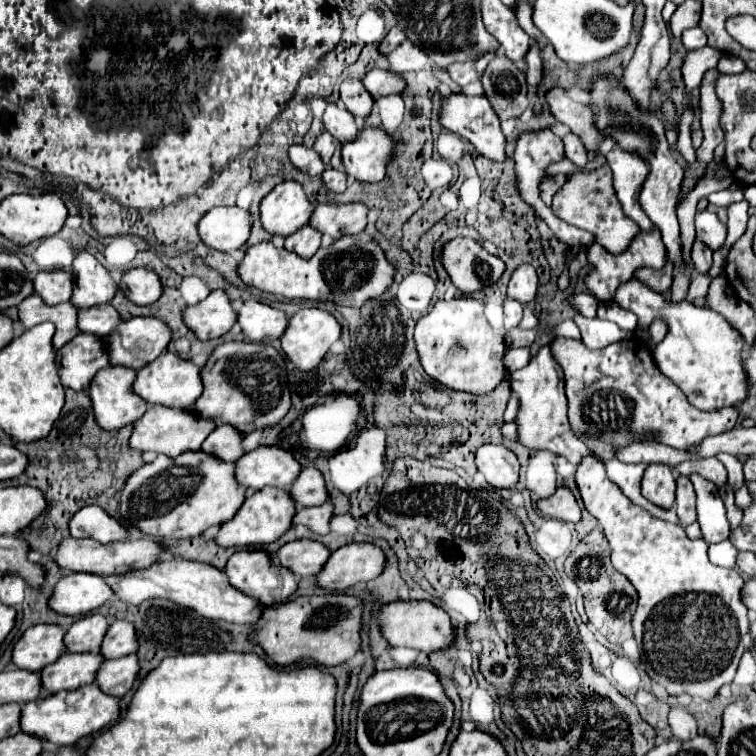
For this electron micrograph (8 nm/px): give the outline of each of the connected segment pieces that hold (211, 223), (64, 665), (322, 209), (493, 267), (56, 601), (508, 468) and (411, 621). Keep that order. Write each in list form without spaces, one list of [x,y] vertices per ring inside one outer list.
[[[213,207],[199,221],[201,239],[217,251],[237,251],[251,235],[251,213],[233,207]]]
[[[63,653],[41,671],[41,683],[49,693],[91,685],[103,661],[99,653]]]
[[[345,203],[345,205],[317,205],[309,225],[321,233],[331,235],[333,239],[343,233],[359,235],[367,225],[367,207],[363,203]]]
[[[455,237],[443,247],[443,265],[463,293],[483,289],[505,271],[505,263],[497,255],[487,253],[477,241],[467,237]]]
[[[71,573],[55,585],[49,607],[63,615],[83,615],[101,607],[111,597],[113,589],[105,577],[95,573]]]
[[[483,445],[475,453],[477,469],[493,487],[509,487],[519,479],[517,455],[503,445]]]
[[[395,601],[381,609],[381,635],[391,647],[413,647],[419,651],[439,651],[455,643],[455,627],[449,615],[429,601]]]

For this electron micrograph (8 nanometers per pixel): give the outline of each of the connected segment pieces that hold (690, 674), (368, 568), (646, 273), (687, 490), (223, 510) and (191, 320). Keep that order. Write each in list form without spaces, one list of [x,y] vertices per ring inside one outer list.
[[[585,459],[575,475],[585,509],[603,525],[611,545],[611,561],[619,573],[635,585],[639,593],[637,613],[633,615],[633,633],[641,649],[641,661],[647,665],[647,675],[663,685],[669,695],[691,695],[695,699],[713,699],[717,689],[731,683],[743,651],[749,647],[747,607],[739,599],[743,577],[733,569],[717,567],[707,557],[707,543],[689,539],[681,525],[665,523],[651,517],[645,509],[633,505],[623,491],[605,475],[601,461]]]
[[[349,543],[331,553],[325,569],[317,575],[321,587],[345,591],[357,583],[379,577],[385,569],[385,553],[373,543]]]
[[[667,259],[663,269],[637,269],[635,277],[645,281],[647,285],[653,285],[653,289],[659,293],[669,291],[669,285],[673,283],[673,263]]]
[[[679,475],[677,477],[677,501],[675,501],[675,511],[681,519],[681,525],[687,527],[689,523],[693,523],[697,519],[695,515],[695,487],[691,483],[689,477]]]
[[[185,451],[175,459],[157,455],[153,463],[135,471],[125,481],[119,513],[129,525],[139,527],[147,535],[183,539],[229,521],[243,501],[245,487],[235,479],[235,463],[217,459],[205,451]]]
[[[215,289],[205,301],[187,307],[183,317],[189,329],[193,329],[193,333],[197,333],[197,339],[201,341],[225,335],[237,321],[237,313],[231,307],[231,299],[223,289]]]

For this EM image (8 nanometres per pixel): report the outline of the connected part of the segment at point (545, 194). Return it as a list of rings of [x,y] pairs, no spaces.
[[[553,175],[553,177],[545,177],[539,183],[539,195],[543,199],[543,203],[549,207],[551,205],[551,197],[555,195],[555,191],[565,183],[565,175]]]

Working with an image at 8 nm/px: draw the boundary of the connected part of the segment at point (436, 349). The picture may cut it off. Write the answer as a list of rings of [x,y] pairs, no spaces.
[[[457,297],[451,301],[437,301],[433,309],[415,325],[415,343],[425,373],[453,391],[471,395],[491,393],[507,375],[499,353],[507,351],[505,339],[497,337],[483,315],[485,303],[475,297]]]

